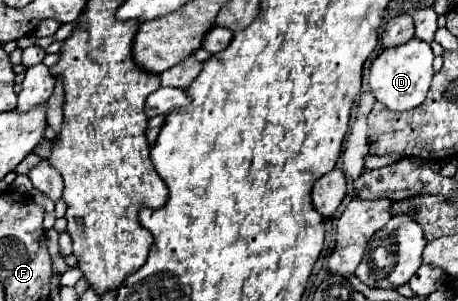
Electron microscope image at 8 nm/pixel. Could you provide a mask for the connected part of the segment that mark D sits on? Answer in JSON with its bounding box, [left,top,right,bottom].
[368,39,434,111]

